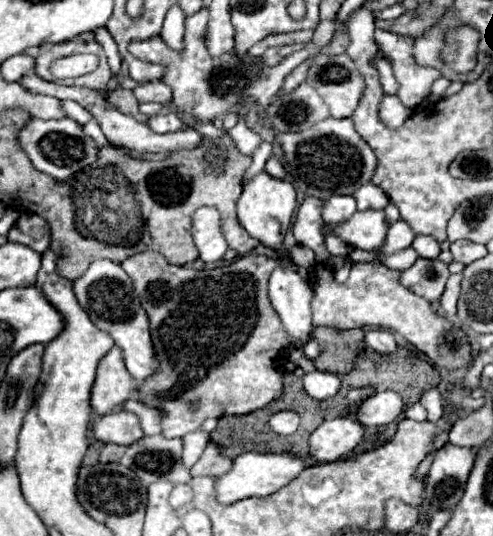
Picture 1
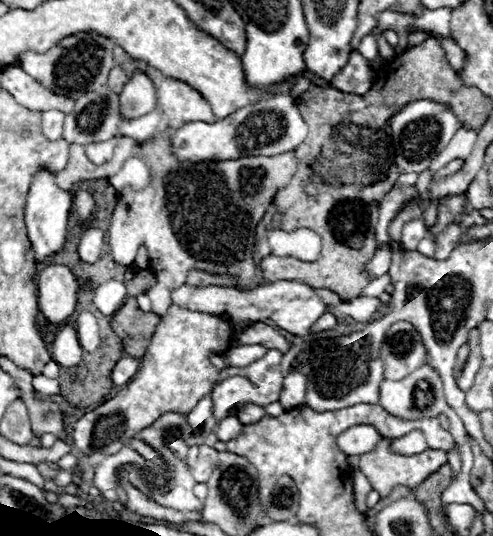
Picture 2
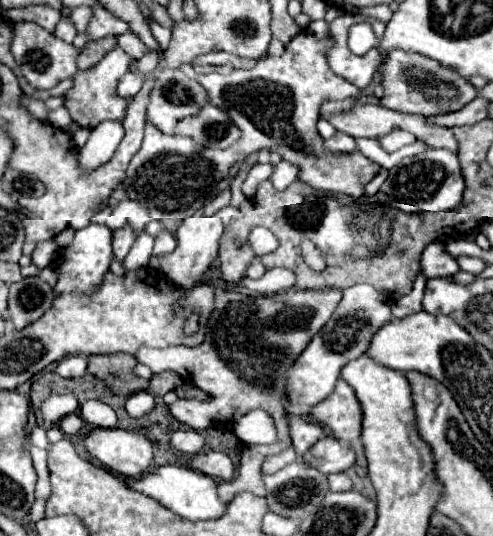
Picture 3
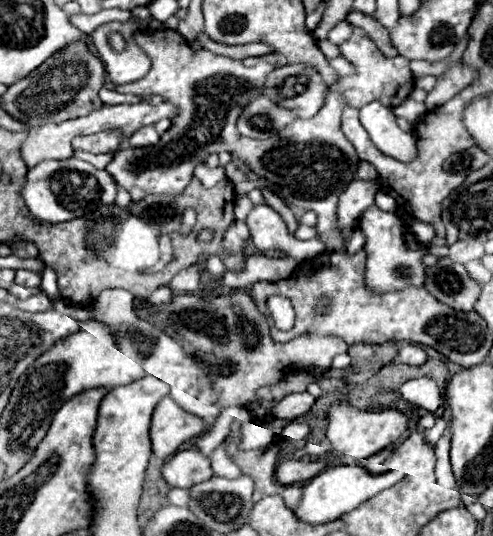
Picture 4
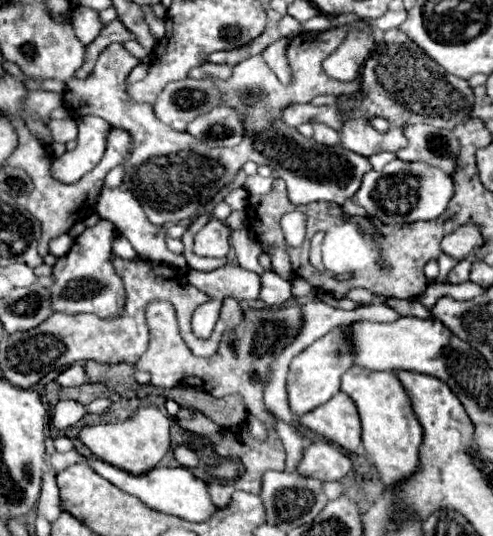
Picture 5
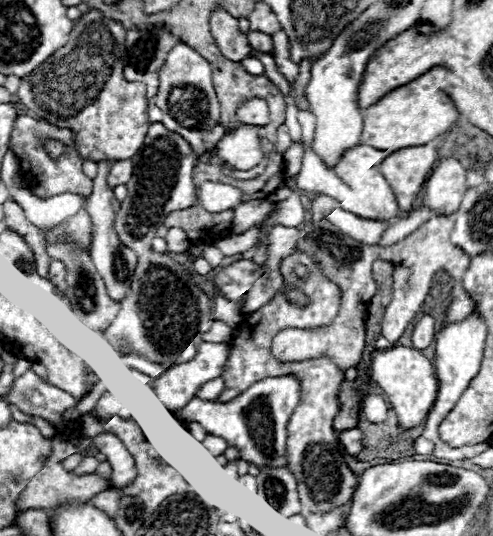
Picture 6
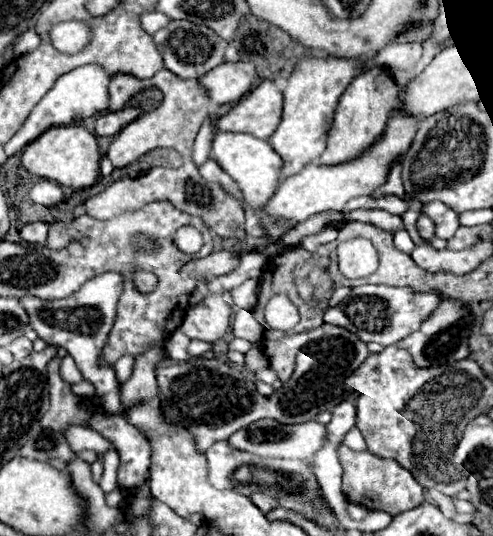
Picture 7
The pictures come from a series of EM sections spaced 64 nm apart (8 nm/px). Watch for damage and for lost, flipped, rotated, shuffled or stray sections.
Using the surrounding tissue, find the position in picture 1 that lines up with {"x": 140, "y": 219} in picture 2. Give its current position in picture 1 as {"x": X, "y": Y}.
{"x": 240, "y": 383}

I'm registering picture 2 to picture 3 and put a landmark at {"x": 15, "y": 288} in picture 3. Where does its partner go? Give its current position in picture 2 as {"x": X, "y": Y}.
{"x": 192, "y": 443}

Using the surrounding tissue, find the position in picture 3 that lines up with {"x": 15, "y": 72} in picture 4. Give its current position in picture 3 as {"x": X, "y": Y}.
{"x": 464, "y": 63}

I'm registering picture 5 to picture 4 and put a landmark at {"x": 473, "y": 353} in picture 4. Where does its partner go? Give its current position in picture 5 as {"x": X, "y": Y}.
{"x": 14, "y": 375}

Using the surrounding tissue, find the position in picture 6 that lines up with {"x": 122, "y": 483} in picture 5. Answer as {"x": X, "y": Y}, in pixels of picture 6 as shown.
{"x": 453, "y": 393}

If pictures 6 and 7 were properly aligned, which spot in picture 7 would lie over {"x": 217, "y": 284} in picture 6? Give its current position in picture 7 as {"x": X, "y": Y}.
{"x": 212, "y": 348}

